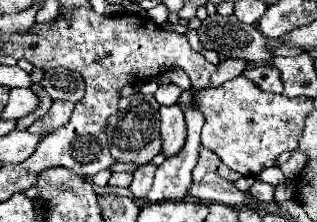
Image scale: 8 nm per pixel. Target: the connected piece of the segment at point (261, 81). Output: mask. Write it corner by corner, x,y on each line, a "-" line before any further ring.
260,64
260,66
252,66
248,70
244,70
244,74
254,80
262,90
272,92
272,94
280,94
284,90
284,84
280,82
280,72
272,70
272,66
268,64

